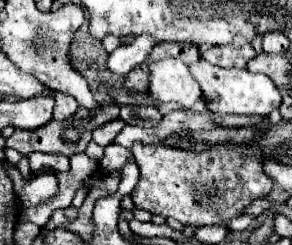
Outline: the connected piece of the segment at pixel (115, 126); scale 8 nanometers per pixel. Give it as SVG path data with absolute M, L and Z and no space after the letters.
M120 118L112 120L112 122L108 122L108 124L104 124L104 126L100 126L100 128L94 130L94 142L100 144L100 146L108 146L108 144L114 142L116 134L122 128L124 128L124 120L120 120Z

